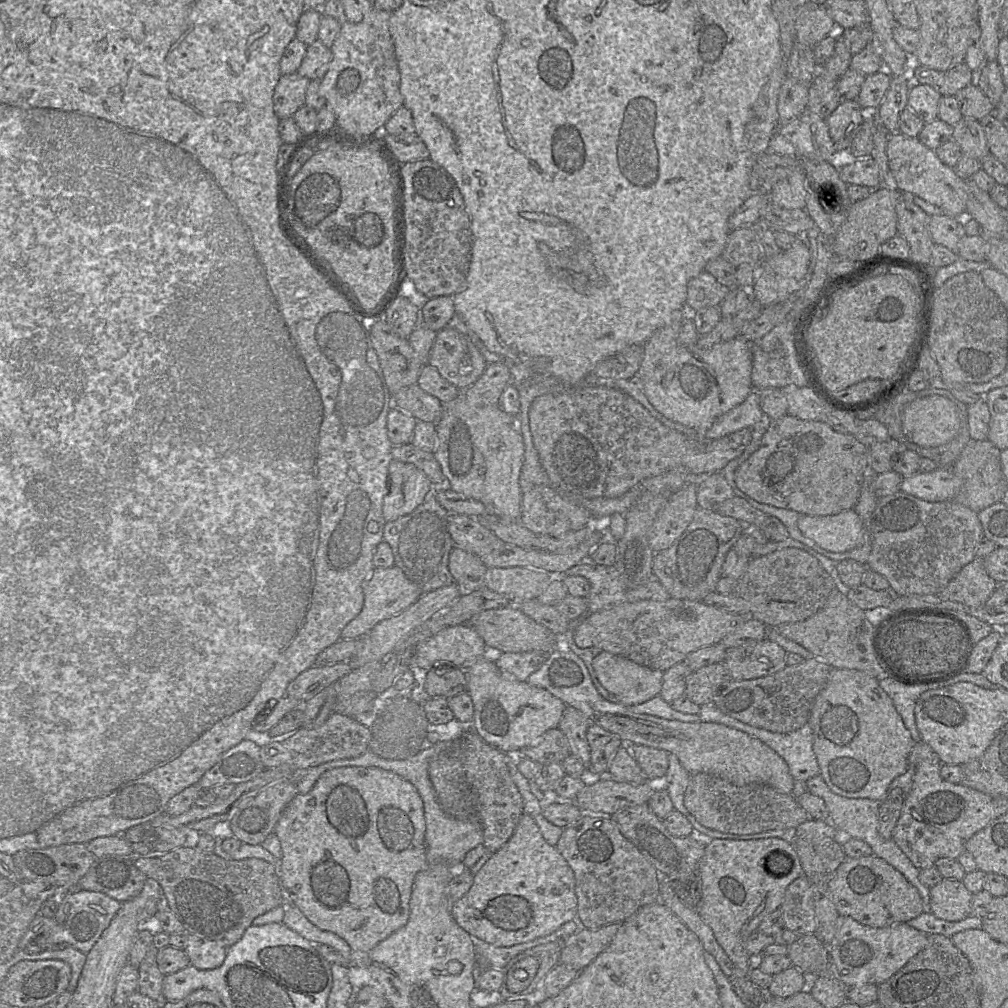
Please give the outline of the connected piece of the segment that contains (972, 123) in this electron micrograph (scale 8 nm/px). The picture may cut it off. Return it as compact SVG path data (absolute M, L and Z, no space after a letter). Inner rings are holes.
M962 117L952 128L952 139L963 154L982 161L989 153L986 136L979 120Z

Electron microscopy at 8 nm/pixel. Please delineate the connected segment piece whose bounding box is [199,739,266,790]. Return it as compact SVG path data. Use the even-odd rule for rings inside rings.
M244 739L225 752L199 781L203 790L223 784L238 785L254 779L266 769L261 761L261 747Z

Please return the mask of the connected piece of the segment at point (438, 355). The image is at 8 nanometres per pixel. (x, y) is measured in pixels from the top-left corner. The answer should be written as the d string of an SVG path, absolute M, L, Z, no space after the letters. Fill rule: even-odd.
M448 326L436 333L427 363L459 390L476 382L488 365L470 337Z

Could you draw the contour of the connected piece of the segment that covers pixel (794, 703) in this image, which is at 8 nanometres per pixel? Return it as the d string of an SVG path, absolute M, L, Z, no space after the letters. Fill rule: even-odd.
M817 658L750 680L731 680L716 695L713 704L743 723L776 733L790 733L809 723L813 703L826 685L832 668Z

